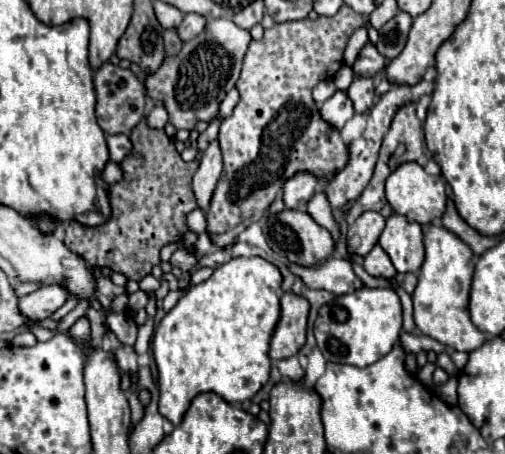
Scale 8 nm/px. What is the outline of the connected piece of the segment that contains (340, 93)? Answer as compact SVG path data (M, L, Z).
M336 90L328 100L320 104L320 114L324 116L324 120L340 130L354 116L354 106L344 90Z

